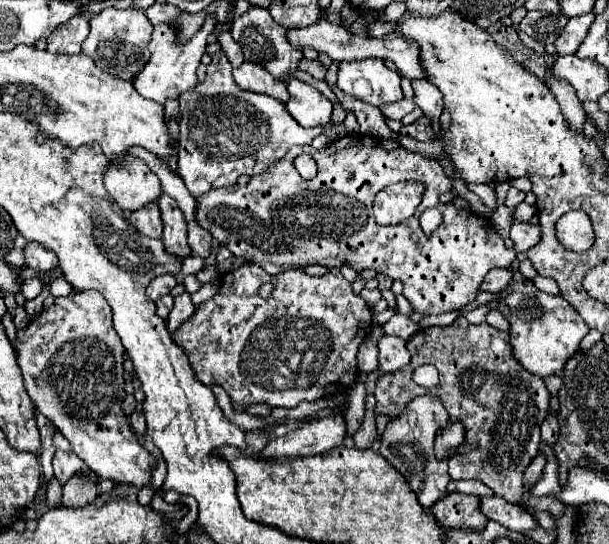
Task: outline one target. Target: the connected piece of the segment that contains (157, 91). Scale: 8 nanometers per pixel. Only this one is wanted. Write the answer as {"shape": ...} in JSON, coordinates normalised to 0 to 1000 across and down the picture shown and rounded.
{"shape":[[[340,33],[337,44],[333,44],[333,51],[317,66],[317,77],[310,77],[304,85],[294,85],[294,81],[287,81],[287,59],[284,59],[284,51],[274,51],[271,44],[255,48],[251,70],[245,77],[248,103],[245,103],[241,118],[232,125],[232,132],[218,143],[225,169],[235,180],[245,180],[245,184],[271,195],[274,180],[287,180],[291,184],[300,169],[320,162],[320,154],[323,154],[320,129],[323,129],[323,121],[330,114],[330,103],[337,99],[340,66],[350,59],[350,51],[353,51],[353,37]]]}

